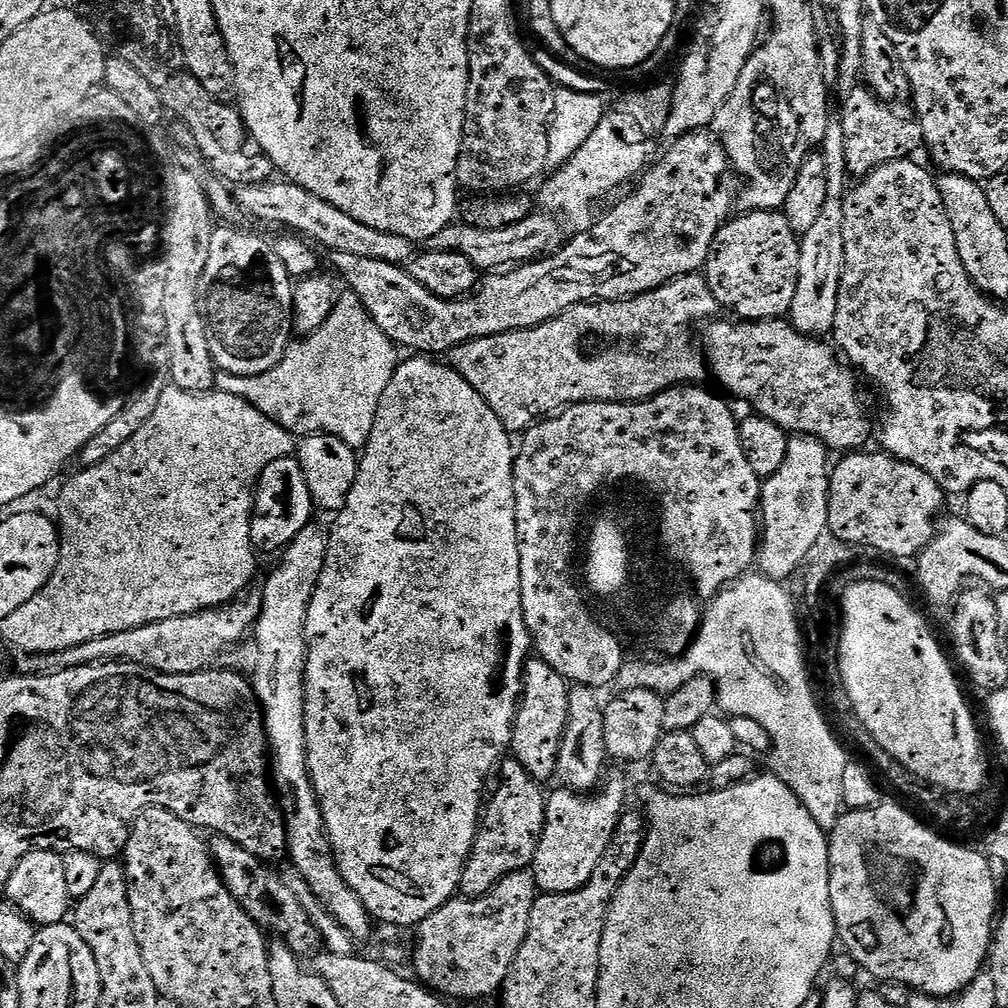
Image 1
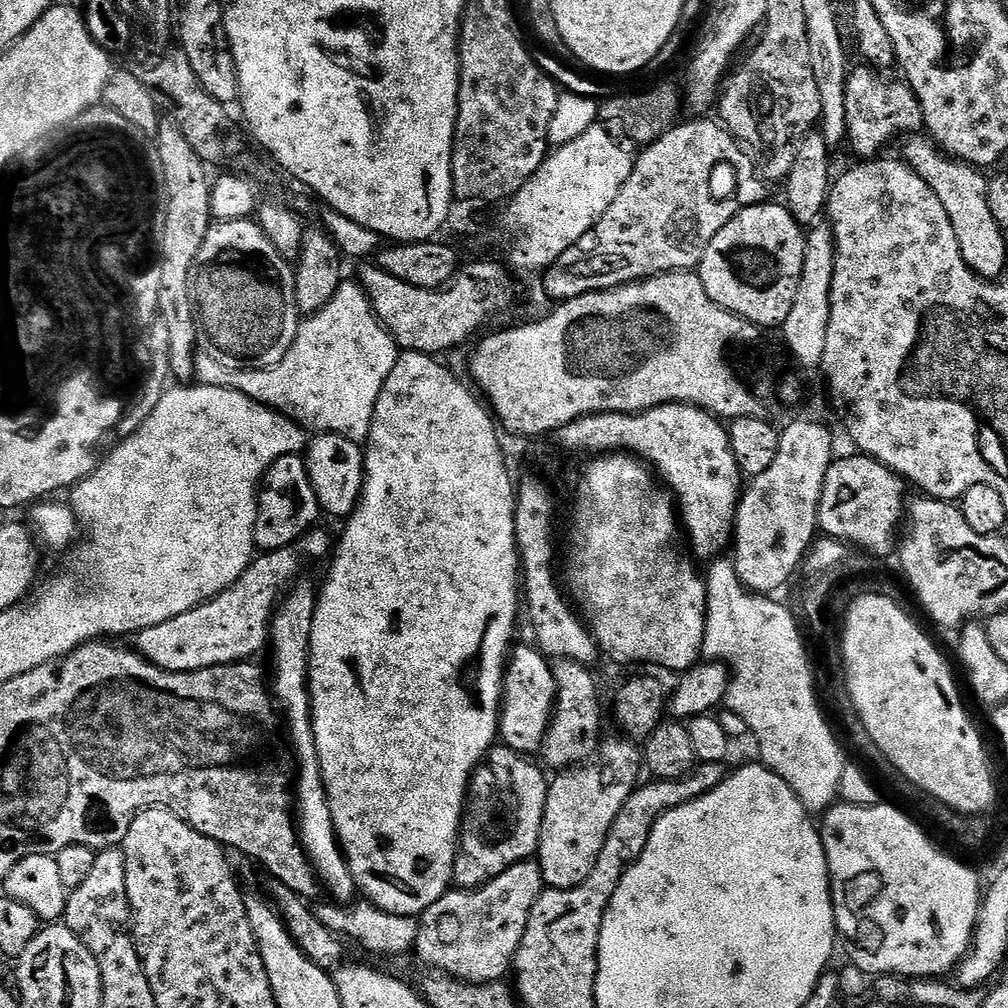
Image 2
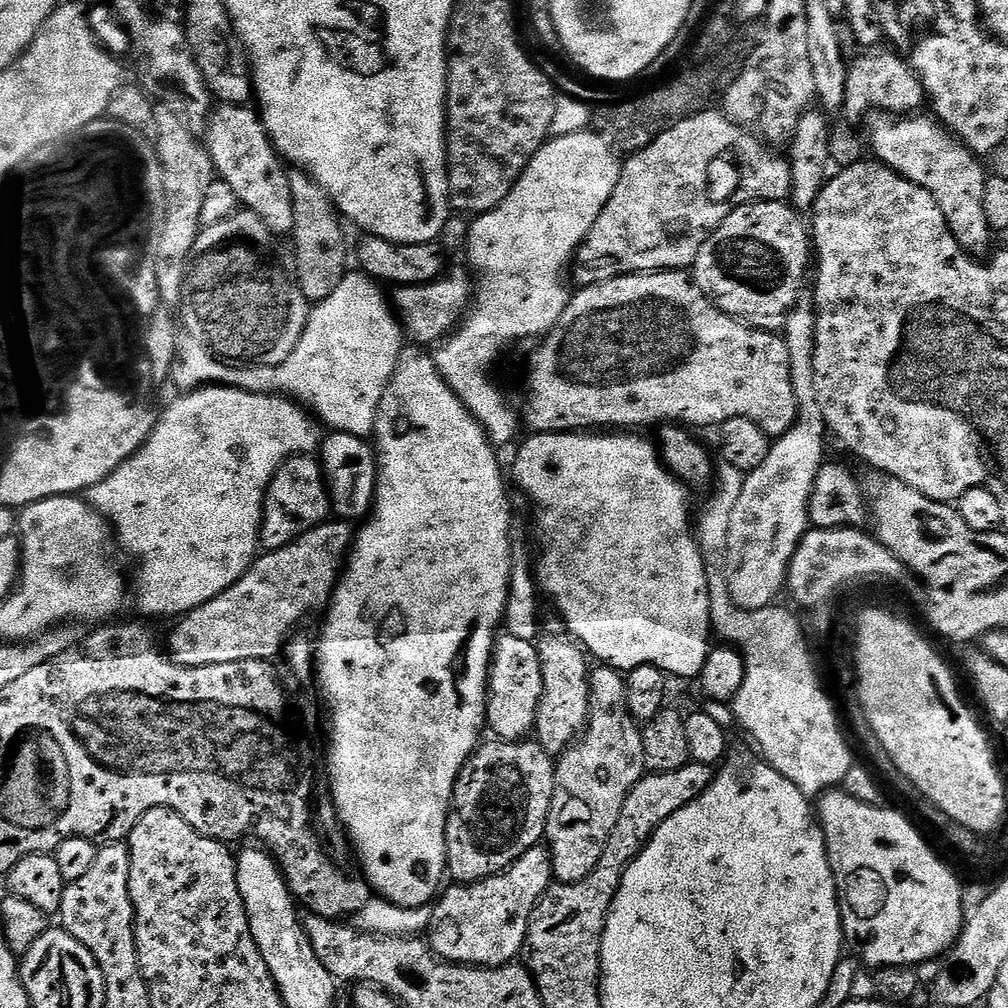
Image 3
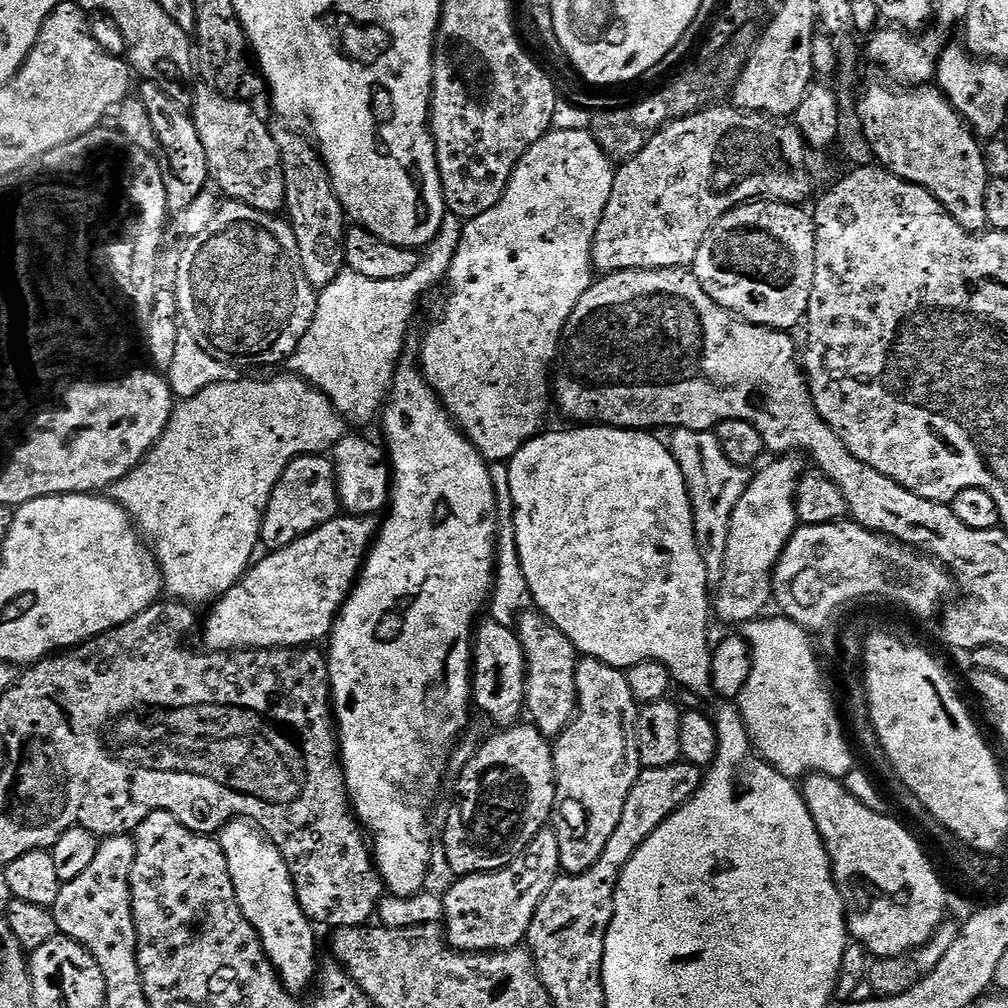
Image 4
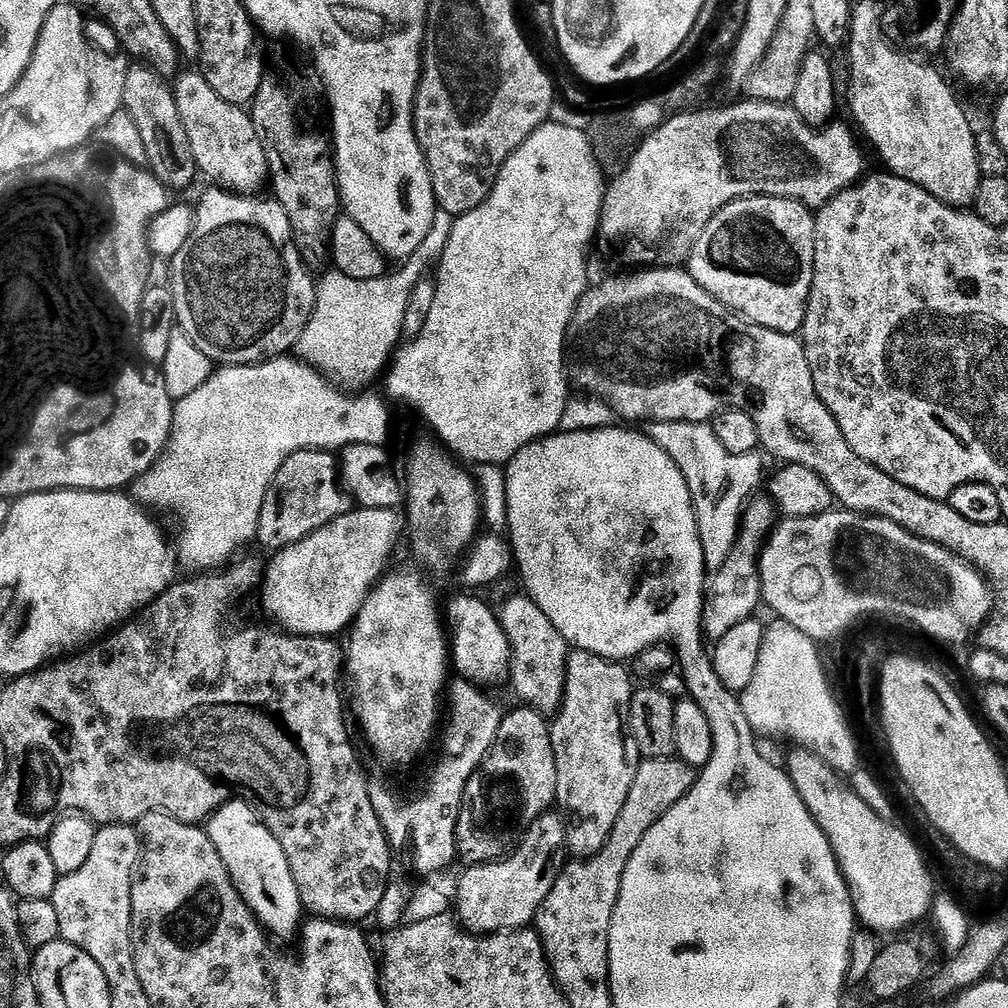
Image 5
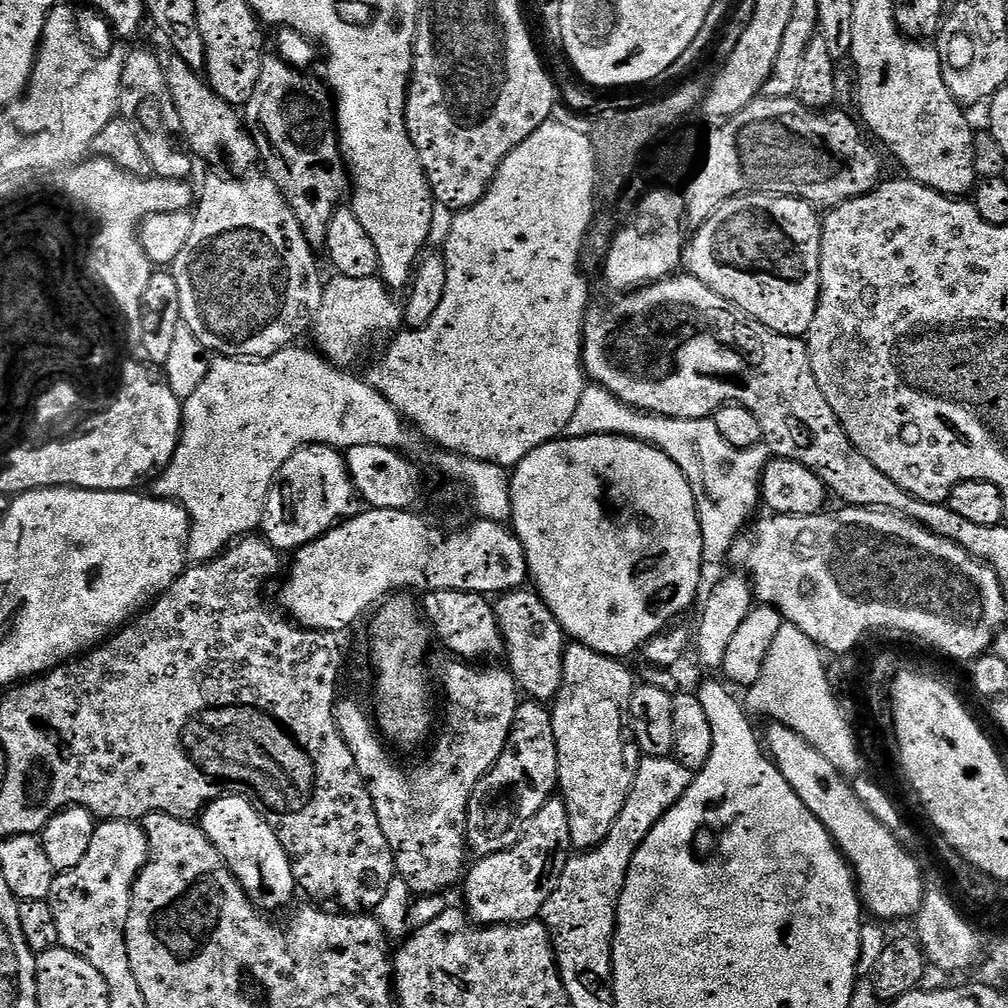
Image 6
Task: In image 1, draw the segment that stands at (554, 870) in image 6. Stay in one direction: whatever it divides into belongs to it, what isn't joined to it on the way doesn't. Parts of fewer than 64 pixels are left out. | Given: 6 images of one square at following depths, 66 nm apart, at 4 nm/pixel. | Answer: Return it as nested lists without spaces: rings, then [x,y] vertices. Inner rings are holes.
[[[531,871],[515,872],[494,886],[482,898],[466,900],[453,898],[443,904],[434,914],[430,914],[420,925],[414,940],[414,951],[410,956],[410,964],[416,967],[415,979],[425,988],[441,997],[453,996],[456,1000],[480,1000],[483,996],[492,996],[503,989],[506,978],[514,966],[514,958],[522,946],[530,926],[530,914],[534,910],[534,902],[538,895],[536,879]]]

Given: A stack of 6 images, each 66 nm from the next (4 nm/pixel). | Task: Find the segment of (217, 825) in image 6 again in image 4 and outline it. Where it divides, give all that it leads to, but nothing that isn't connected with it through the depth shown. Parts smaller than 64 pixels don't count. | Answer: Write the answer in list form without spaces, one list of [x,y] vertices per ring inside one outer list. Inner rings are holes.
[[[243,818],[234,819],[225,828],[221,828],[218,839],[222,854],[226,854],[226,866],[230,866],[230,882],[234,882],[238,906],[250,926],[254,926],[284,989],[293,994],[307,993],[304,991],[308,987],[311,989],[318,980],[317,929],[306,918],[298,902],[290,870],[282,854],[251,820]]]

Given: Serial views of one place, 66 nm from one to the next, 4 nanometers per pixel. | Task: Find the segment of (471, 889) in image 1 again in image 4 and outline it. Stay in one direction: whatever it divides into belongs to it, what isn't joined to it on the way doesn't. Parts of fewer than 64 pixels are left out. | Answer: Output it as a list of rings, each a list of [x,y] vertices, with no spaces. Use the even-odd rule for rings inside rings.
[[[531,722],[513,724],[493,733],[485,744],[477,747],[466,765],[467,771],[492,772],[489,796],[481,804],[464,800],[448,816],[444,860],[456,878],[497,872],[510,866],[536,835],[549,827],[554,815],[556,767],[549,737],[543,736]]]

